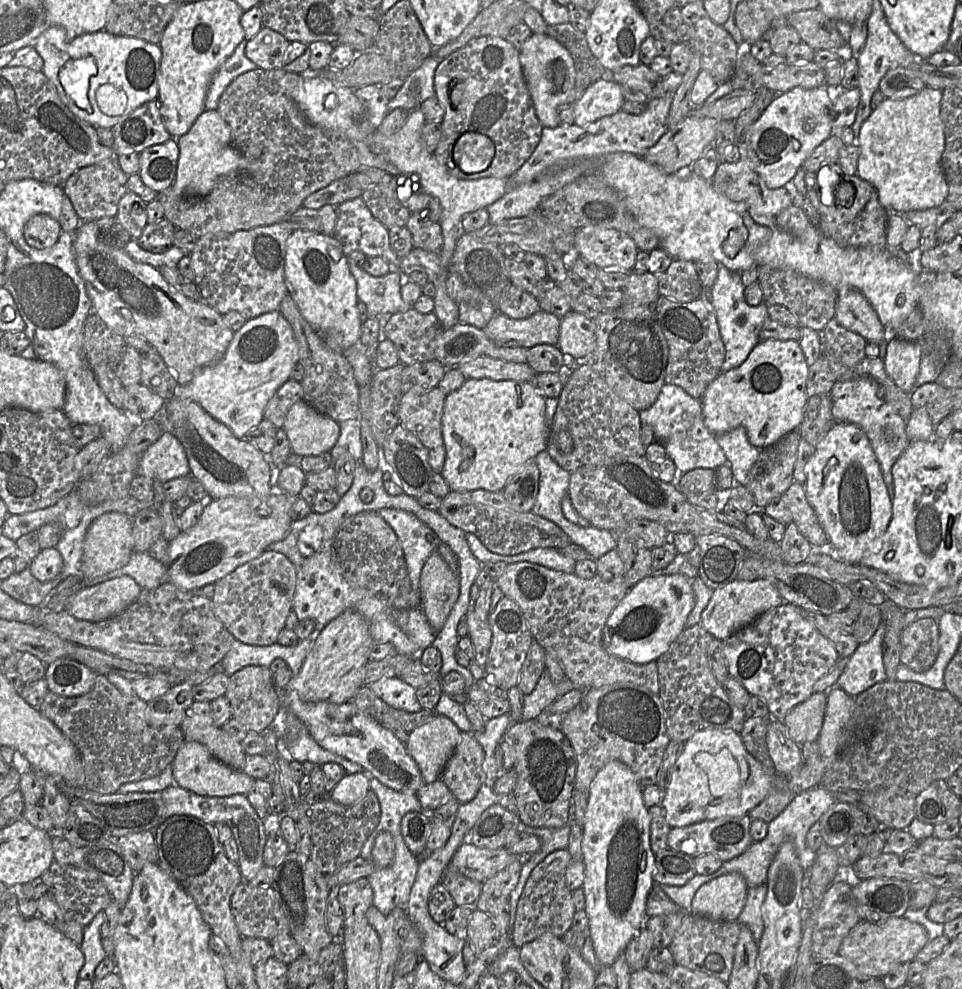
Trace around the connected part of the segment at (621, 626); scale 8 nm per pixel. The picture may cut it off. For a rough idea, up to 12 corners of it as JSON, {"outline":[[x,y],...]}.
{"outline":[[650,575],[608,617],[604,648],[655,662],[683,632],[690,579]]}

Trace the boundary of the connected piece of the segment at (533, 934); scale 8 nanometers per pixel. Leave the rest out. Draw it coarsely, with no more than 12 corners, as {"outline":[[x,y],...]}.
{"outline":[[556,850],[532,871],[511,931],[517,948],[562,938],[576,909],[572,857]]}

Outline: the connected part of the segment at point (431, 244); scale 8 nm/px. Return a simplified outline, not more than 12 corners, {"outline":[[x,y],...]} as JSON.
{"outline":[[427,211],[410,213],[414,248],[439,253],[439,222]]}

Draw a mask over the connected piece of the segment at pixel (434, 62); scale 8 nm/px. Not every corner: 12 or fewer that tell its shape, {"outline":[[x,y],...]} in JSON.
{"outline":[[433,53],[404,80],[388,112],[412,111],[435,95]]}

